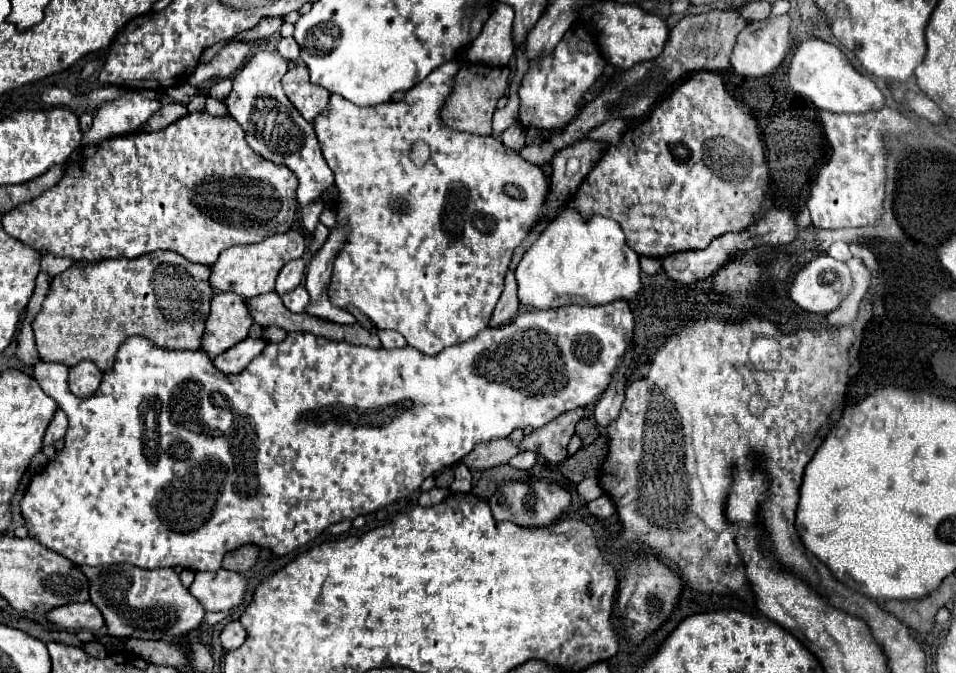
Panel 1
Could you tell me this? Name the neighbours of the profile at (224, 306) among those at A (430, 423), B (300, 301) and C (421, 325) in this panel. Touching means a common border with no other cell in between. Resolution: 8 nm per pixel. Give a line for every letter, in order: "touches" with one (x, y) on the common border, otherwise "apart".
A: touches (207, 354)
B: apart
C: apart

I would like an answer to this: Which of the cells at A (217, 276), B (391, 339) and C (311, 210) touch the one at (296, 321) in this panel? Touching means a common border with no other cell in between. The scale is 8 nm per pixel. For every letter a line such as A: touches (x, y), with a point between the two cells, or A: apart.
A: touches (260, 294)
B: touches (378, 338)
C: apart

